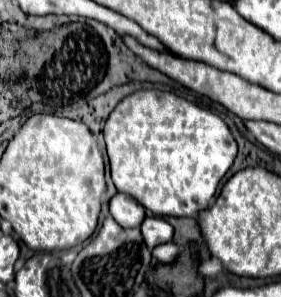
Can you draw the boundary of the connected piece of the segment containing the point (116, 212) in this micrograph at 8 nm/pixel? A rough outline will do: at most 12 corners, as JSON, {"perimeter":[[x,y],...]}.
{"perimeter":[[130,195],[110,199],[110,215],[122,227],[144,221],[146,209]]}

